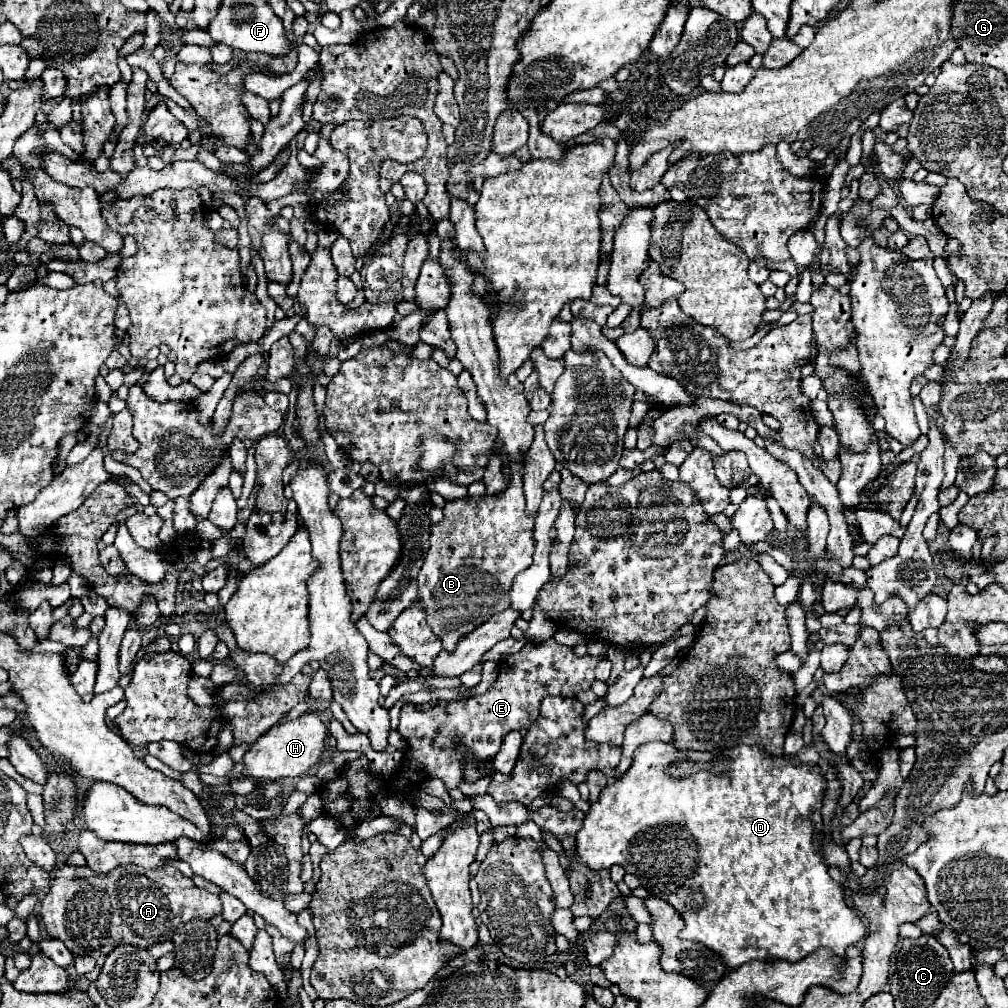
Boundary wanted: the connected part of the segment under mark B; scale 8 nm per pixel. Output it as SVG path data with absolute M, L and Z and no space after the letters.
M510 457L510 485L498 497L464 497L446 501L444 519L432 525L430 549L416 579L418 601L426 613L426 623L432 633L442 641L444 651L454 653L458 641L472 633L478 625L486 623L492 615L510 607L510 587L514 577L532 565L534 553L534 523L526 513L526 499L522 491L522 461Z

